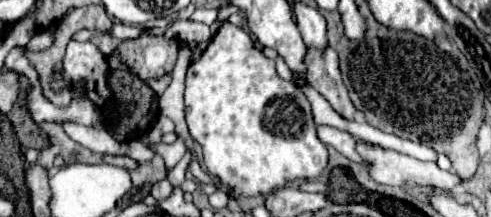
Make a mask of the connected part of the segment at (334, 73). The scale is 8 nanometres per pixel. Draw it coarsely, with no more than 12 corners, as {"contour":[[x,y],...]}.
{"contour":[[308,51],[308,83],[346,119],[356,107],[336,51]]}

